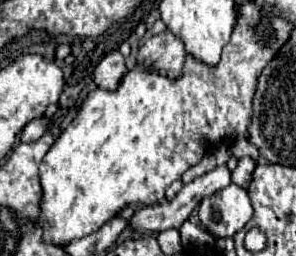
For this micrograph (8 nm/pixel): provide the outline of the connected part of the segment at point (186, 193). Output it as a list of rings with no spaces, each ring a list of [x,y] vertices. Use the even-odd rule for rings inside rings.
[[[226,165],[216,167],[214,171],[198,177],[196,181],[184,185],[184,189],[168,203],[156,203],[140,209],[134,213],[128,221],[130,227],[134,227],[140,233],[160,233],[166,229],[180,229],[184,221],[190,217],[192,209],[208,195],[218,193],[220,189],[228,187],[230,181],[230,171]]]

